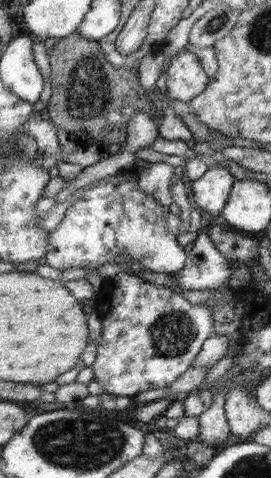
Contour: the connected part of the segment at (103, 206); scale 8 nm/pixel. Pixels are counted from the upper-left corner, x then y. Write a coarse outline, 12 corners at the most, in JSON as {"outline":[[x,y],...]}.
{"outline":[[122,173],[74,197],[52,231],[59,271],[121,254],[176,274],[174,208]]}

